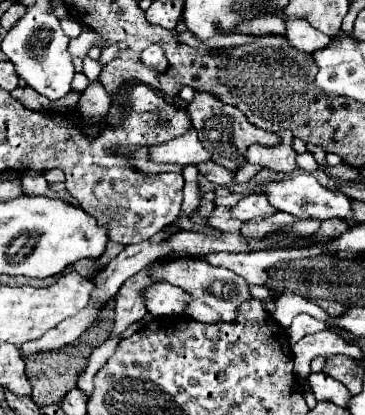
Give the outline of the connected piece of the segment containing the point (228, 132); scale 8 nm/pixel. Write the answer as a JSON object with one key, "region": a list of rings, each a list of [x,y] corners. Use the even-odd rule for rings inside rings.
{"region":[[[195,93],[195,99],[189,103],[187,107],[189,117],[191,117],[191,125],[195,127],[201,145],[211,153],[211,161],[229,169],[229,171],[237,171],[245,165],[247,161],[247,149],[251,145],[265,145],[265,147],[275,147],[281,145],[281,137],[277,133],[267,133],[263,129],[257,129],[255,125],[251,125],[243,113],[239,109],[235,109],[233,105],[223,105],[221,101],[217,101],[215,97],[211,97],[209,93]]]}

